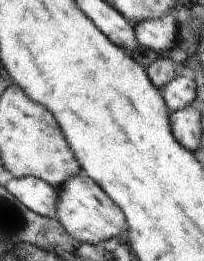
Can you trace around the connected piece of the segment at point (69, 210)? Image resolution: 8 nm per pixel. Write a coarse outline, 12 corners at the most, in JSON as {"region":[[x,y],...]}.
{"region":[[81,172],[57,188],[57,217],[77,242],[127,228],[124,212]]}

